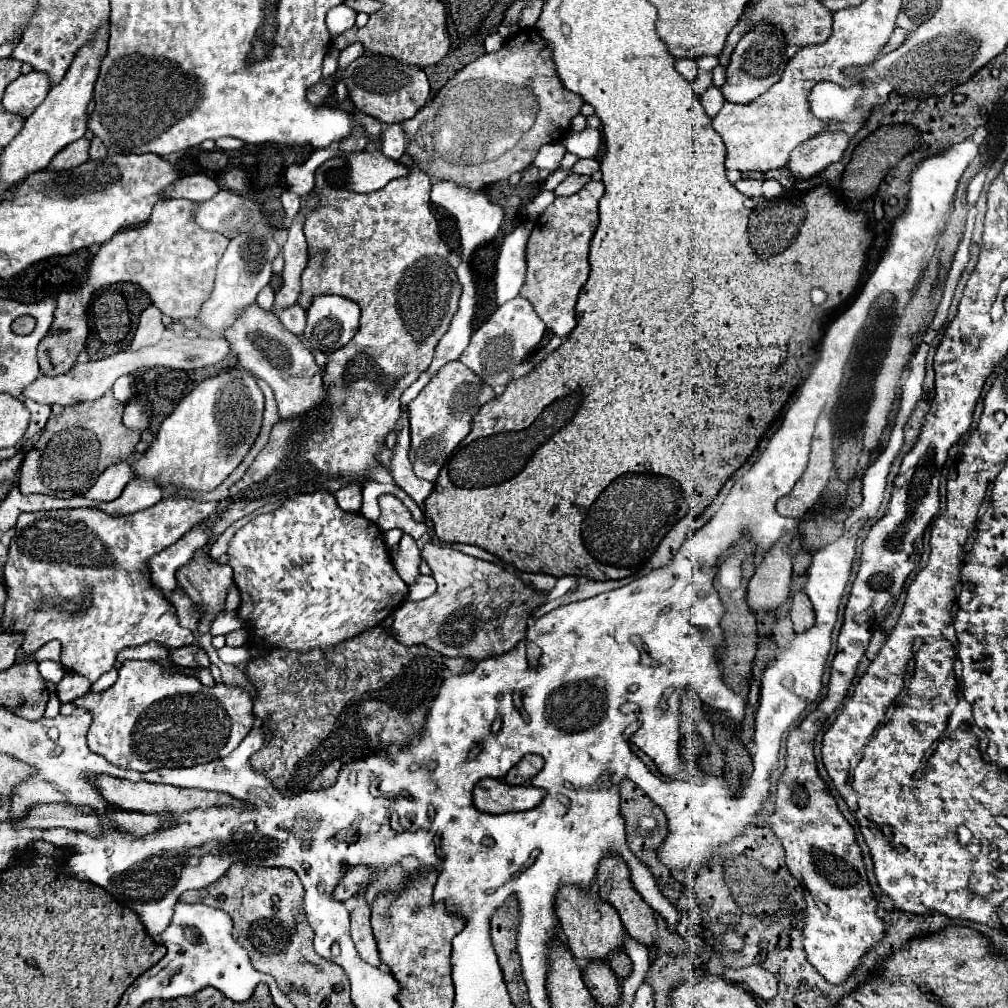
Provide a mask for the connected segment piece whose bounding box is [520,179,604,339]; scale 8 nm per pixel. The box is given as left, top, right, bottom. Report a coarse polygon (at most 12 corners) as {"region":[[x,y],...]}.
{"region":[[602,181],[558,197],[528,239],[520,295],[562,339],[590,273]]}

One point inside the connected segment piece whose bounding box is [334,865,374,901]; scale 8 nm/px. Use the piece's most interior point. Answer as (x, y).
(356, 879)

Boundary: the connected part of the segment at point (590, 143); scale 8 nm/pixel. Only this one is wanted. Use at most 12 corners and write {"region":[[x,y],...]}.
{"region":[[594,127],[570,131],[564,147],[578,157],[596,157],[602,135]]}

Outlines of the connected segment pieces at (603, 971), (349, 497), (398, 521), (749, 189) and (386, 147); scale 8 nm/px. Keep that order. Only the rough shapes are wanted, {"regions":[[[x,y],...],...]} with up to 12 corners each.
{"regions":[[[604,961],[584,971],[584,983],[602,1007],[620,1003],[620,981]],[[342,489],[336,499],[344,511],[360,509],[360,495]],[[393,494],[378,497],[382,531],[402,529],[420,539],[428,527],[416,523]],[[740,179],[734,187],[746,197],[762,195],[762,181]],[[400,123],[384,127],[382,153],[398,161],[408,137]]]}

